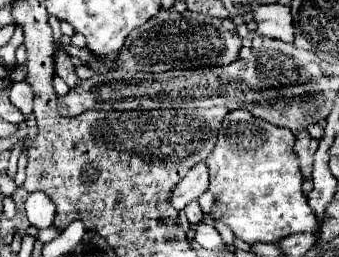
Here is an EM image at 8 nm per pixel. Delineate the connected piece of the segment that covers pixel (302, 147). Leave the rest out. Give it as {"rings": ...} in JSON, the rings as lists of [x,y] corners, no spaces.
{"rings":[[[300,131],[296,135],[294,151],[300,157],[300,169],[302,169],[302,175],[304,177],[310,177],[310,173],[312,173],[312,155],[316,151],[316,145],[318,145],[318,139],[310,137],[306,131]]]}

